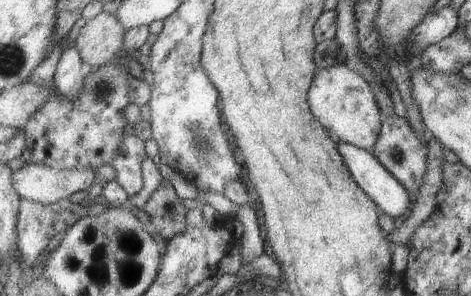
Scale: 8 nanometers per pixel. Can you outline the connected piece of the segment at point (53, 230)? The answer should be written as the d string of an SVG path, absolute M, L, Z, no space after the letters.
M25 198L20 199L20 210L18 210L18 220L16 220L16 242L21 251L21 256L24 259L24 265L32 267L38 260L40 254L46 251L48 242L58 236L64 234L73 224L76 224L80 218L88 215L89 206L93 203L99 203L104 210L106 208L112 209L113 206L109 205L106 201L97 202L88 198L84 203L70 202L68 199L62 199L52 204L42 204Z

